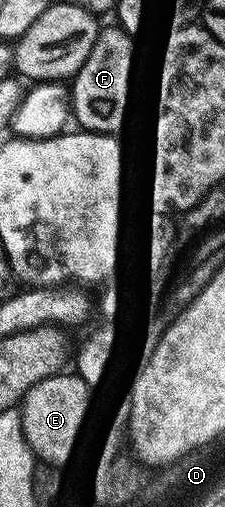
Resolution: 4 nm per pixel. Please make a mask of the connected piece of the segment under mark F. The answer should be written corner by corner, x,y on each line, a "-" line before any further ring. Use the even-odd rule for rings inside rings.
116,28
98,32
97,41
91,47
82,66
79,67
77,73
71,78
71,117
75,122
78,121
82,130
91,133
108,133
116,134
117,116
124,111
124,101
129,97
129,84
133,81
133,45
128,36
124,32
118,31

